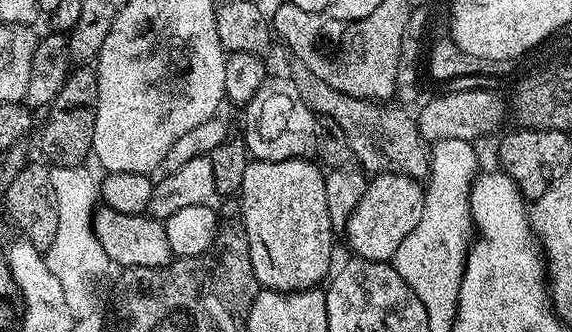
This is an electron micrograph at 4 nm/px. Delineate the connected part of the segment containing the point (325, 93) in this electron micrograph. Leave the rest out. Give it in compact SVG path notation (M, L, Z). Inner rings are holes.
M311 76L303 77L297 77L295 84L305 104L312 109L313 114L332 118L334 124L346 132L353 159L357 163L360 161L359 165L369 175L391 172L407 174L409 178L417 180L427 179L430 173L430 154L424 139L420 137L415 117L411 113L408 115L409 111L403 105L373 104L362 98L351 98L348 94L330 88L322 80Z

